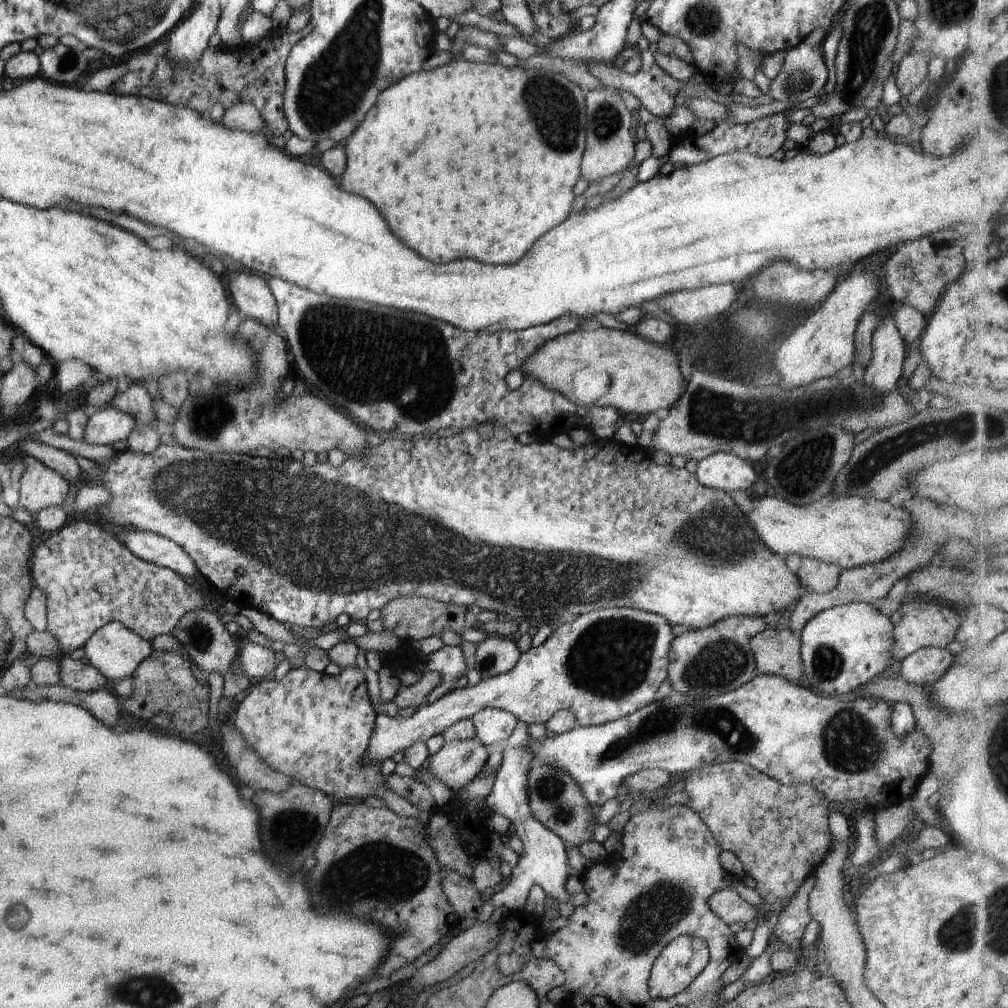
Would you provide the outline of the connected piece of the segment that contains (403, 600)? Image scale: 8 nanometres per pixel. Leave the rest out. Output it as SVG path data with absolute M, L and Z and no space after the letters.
M400 597L392 599L381 608L380 622L388 632L408 640L422 640L429 636L439 636L444 628L450 628L456 633L462 632L466 627L466 614L468 608L459 607L450 603L443 603L426 597Z

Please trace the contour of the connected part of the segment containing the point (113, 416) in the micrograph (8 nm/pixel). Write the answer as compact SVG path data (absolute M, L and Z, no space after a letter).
M108 405L88 419L83 440L89 445L112 445L126 440L135 424L133 416Z

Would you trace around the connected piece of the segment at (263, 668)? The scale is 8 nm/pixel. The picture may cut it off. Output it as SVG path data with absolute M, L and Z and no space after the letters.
M255 643L239 652L237 671L252 682L266 678L279 664L279 654Z

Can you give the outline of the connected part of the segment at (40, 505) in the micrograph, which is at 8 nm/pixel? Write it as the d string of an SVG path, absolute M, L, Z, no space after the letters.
M24 455L25 470L19 481L19 500L33 516L48 507L62 507L70 494L70 483L58 471L37 458Z

